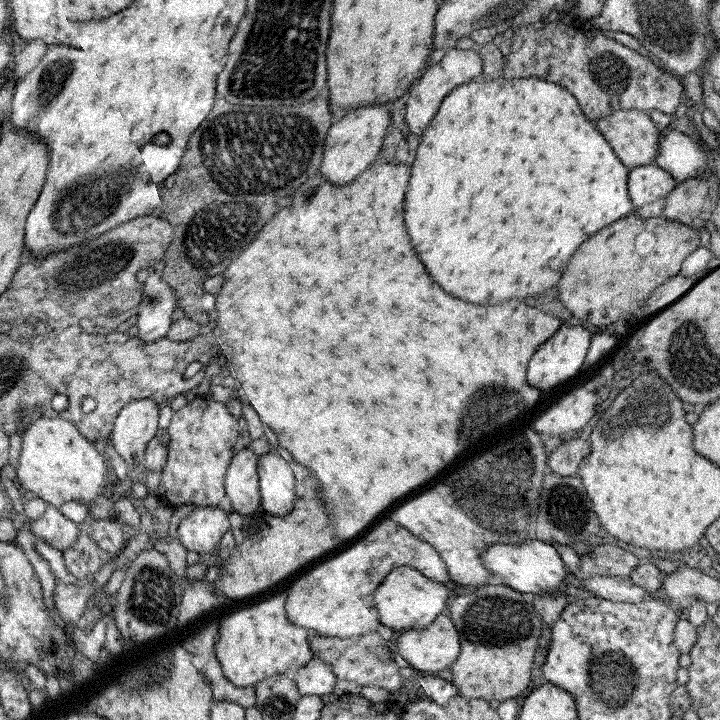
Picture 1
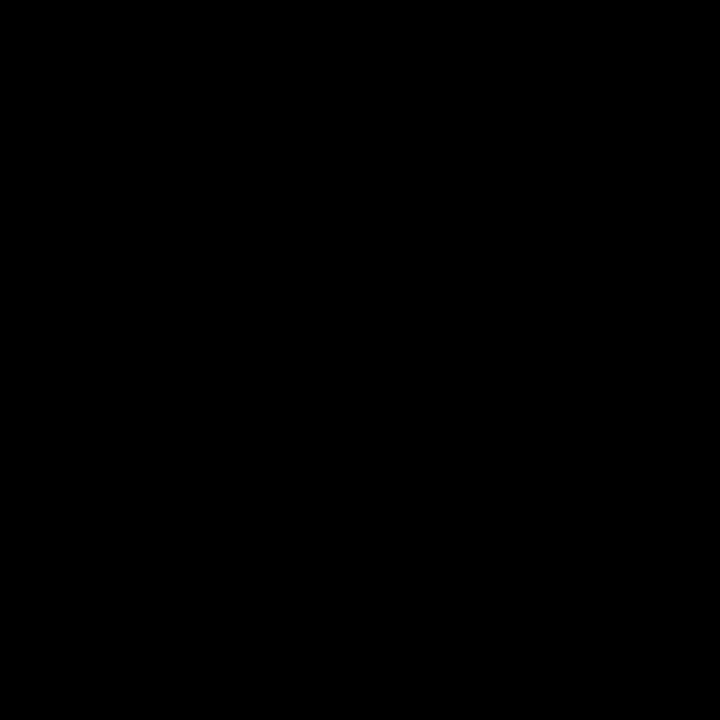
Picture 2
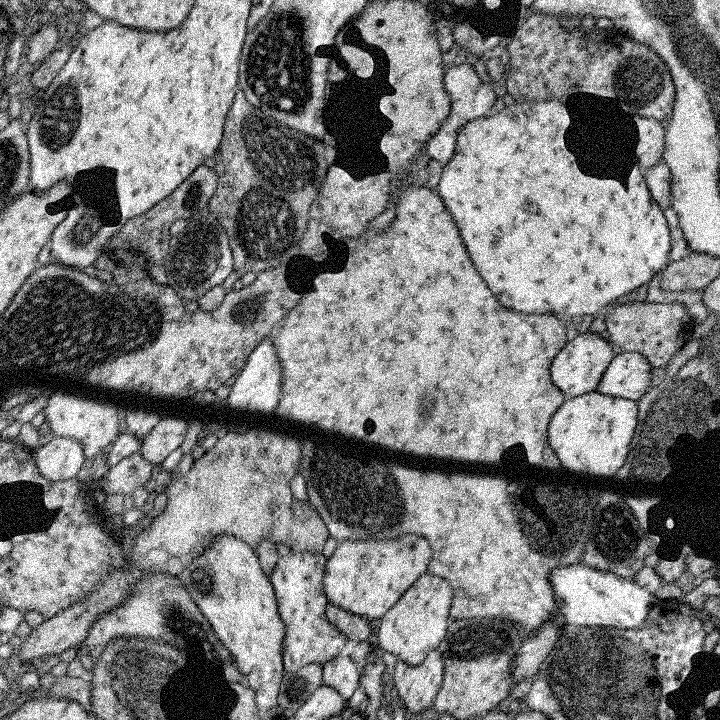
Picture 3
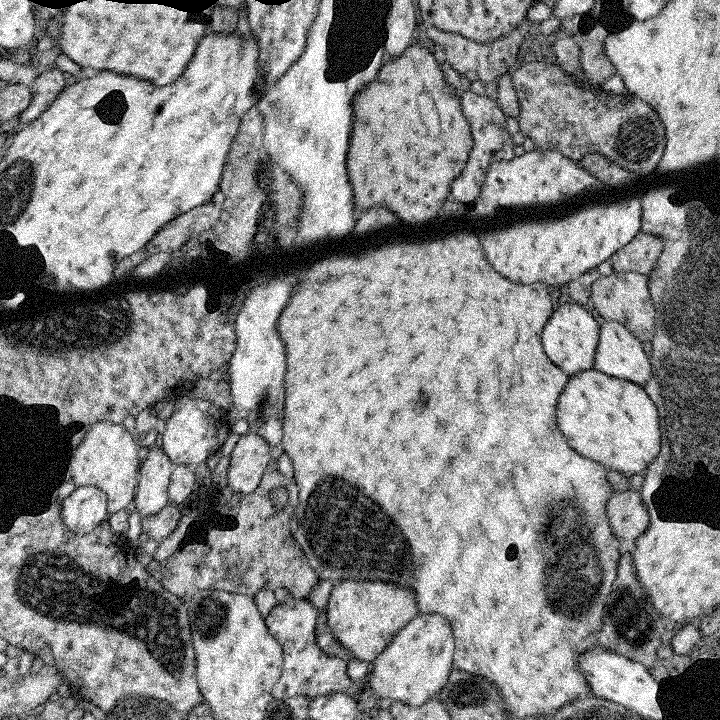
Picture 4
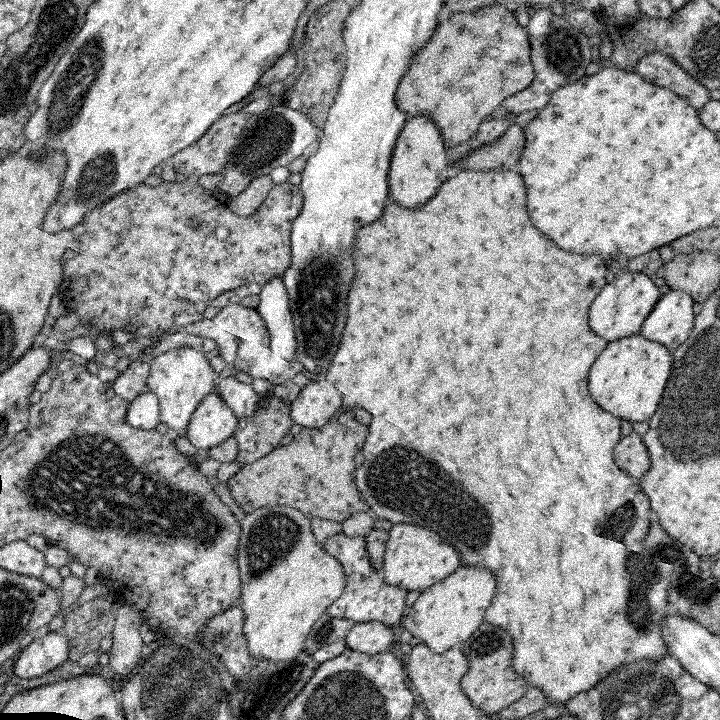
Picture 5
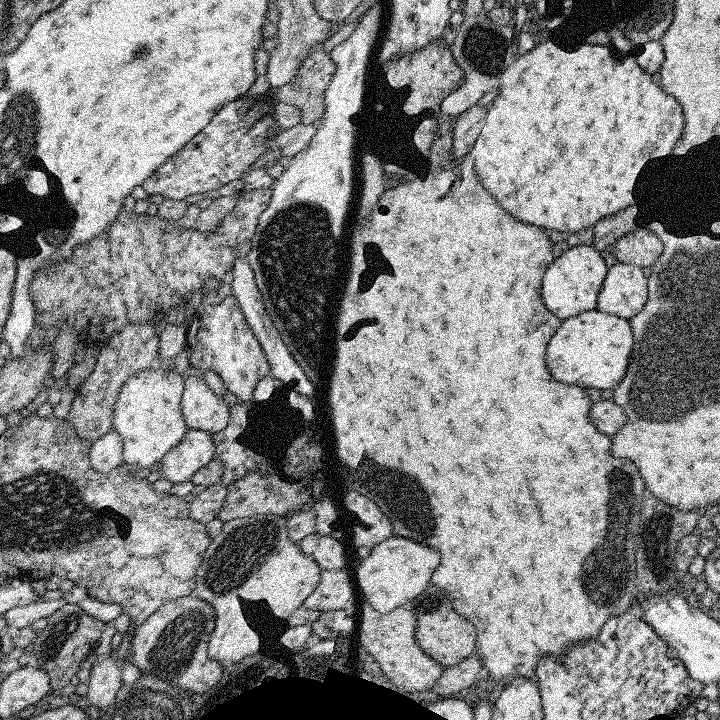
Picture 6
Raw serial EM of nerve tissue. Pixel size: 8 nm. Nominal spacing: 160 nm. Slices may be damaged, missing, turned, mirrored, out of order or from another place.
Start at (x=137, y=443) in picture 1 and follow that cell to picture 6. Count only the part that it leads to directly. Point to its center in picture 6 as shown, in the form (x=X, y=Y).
(x=193, y=453)

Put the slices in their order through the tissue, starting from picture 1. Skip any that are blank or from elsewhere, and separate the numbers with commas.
1, 3, 4, 5, 6

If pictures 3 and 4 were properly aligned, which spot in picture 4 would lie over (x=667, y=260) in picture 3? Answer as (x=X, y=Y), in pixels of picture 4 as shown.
(x=627, y=226)

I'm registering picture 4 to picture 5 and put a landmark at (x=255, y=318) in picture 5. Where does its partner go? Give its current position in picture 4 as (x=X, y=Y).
(x=214, y=405)

